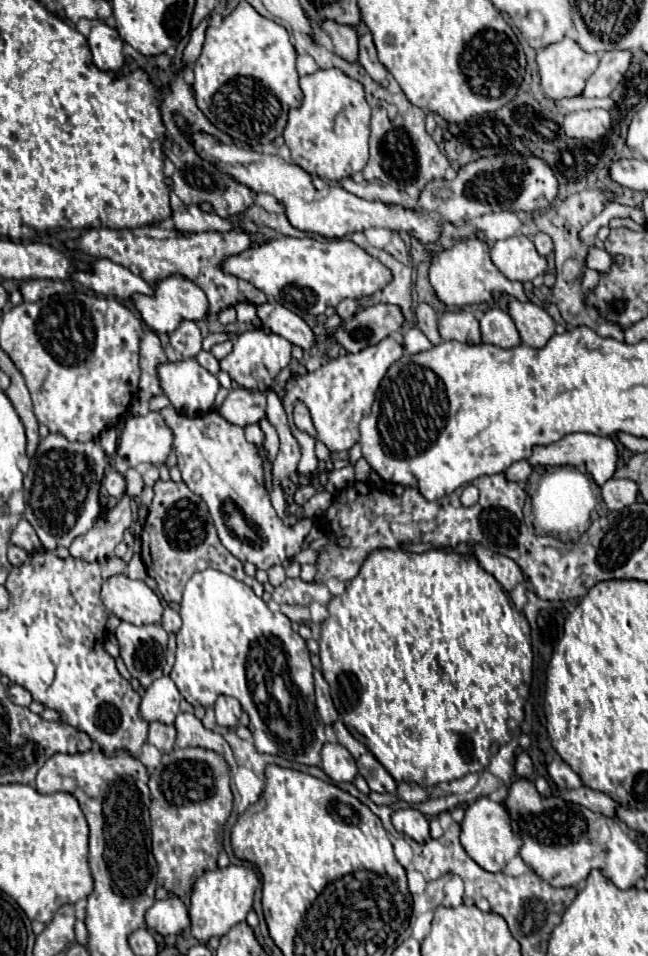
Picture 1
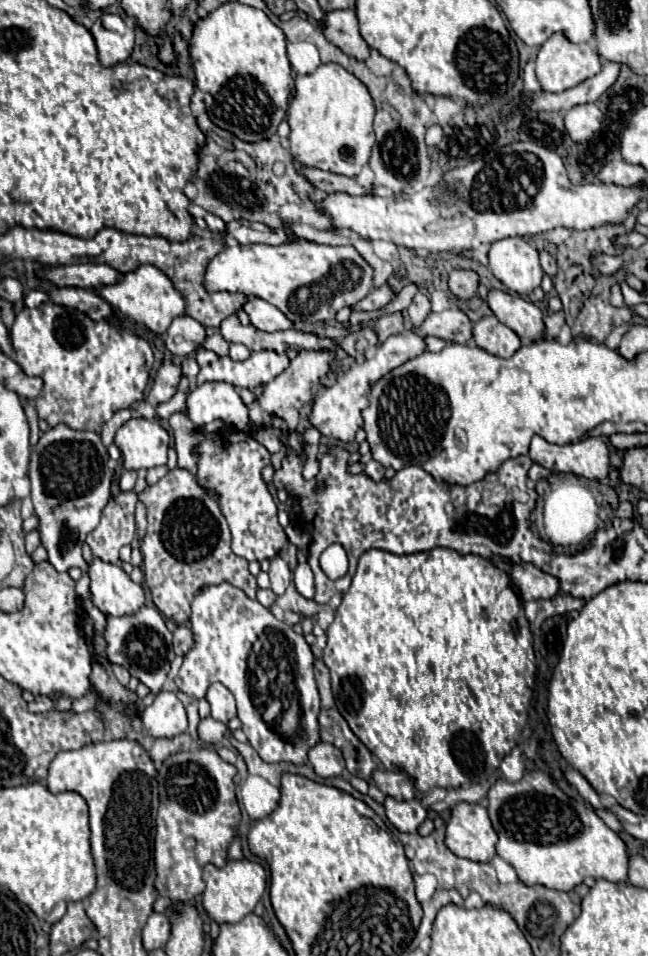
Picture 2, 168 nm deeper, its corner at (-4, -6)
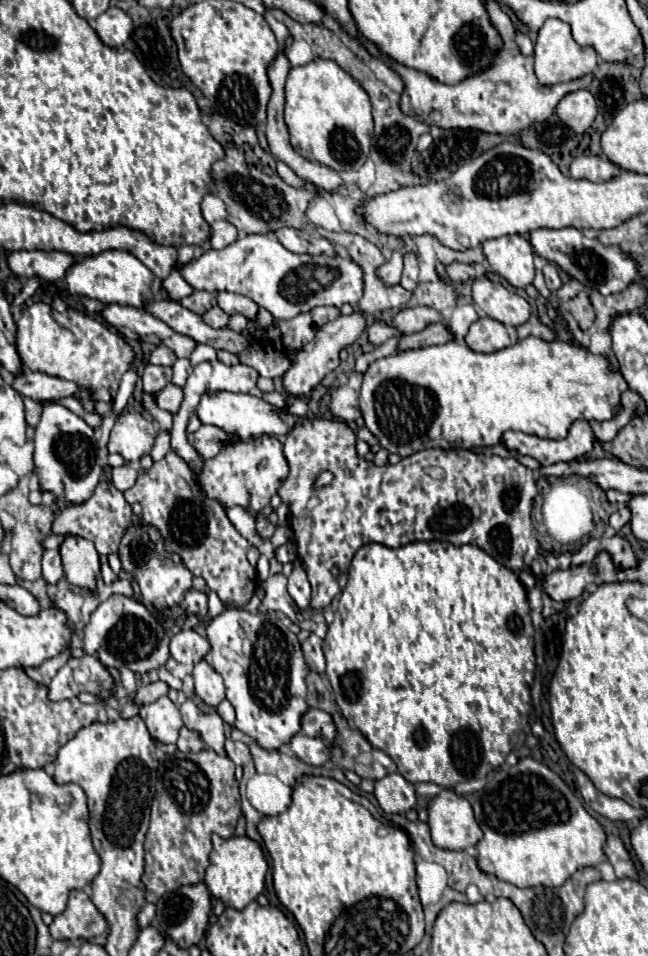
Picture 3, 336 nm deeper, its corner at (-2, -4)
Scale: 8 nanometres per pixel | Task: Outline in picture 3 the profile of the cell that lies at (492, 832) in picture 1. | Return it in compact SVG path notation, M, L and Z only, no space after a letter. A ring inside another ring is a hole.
M442 790L430 800L432 842L444 850L466 850L482 840L482 830L474 818L470 802L454 790Z

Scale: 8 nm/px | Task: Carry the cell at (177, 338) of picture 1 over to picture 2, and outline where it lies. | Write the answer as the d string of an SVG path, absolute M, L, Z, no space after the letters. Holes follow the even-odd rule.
M184 314L182 318L174 318L174 322L170 324L170 336L166 330L164 344L176 356L190 356L202 346L204 338L206 328L198 320Z

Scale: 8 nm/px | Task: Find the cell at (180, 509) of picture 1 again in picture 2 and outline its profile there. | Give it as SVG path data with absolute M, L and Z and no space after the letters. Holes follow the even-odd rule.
M174 468L156 484L146 486L146 490L138 494L138 500L148 508L148 532L140 546L144 556L144 576L152 594L152 602L166 618L172 618L176 624L186 624L190 618L190 604L194 600L194 594L204 584L228 582L240 588L248 598L256 598L256 578L248 572L248 562L232 552L228 522L226 518L222 518L218 502L212 500L206 490L198 486L198 482L194 482L194 474L184 468Z

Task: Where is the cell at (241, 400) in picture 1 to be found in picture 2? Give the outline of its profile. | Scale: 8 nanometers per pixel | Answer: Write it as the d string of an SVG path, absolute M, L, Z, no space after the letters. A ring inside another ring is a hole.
M332 348L326 350L300 350L294 360L290 360L288 368L276 376L272 382L264 386L264 392L260 398L250 404L250 426L270 426L280 432L292 432L298 426L300 420L300 408L310 402L320 386L320 378L324 378L330 370L330 364L336 360L336 352Z

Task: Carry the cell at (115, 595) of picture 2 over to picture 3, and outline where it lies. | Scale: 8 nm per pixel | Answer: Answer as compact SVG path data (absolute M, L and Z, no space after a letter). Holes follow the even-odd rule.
M68 536L62 546L62 566L70 584L98 594L100 580L100 556L90 540L80 536Z

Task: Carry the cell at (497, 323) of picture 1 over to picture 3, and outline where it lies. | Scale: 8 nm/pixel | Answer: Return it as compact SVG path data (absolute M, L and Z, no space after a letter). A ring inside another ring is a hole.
M488 316L476 320L464 340L474 352L498 352L512 344L506 326Z

